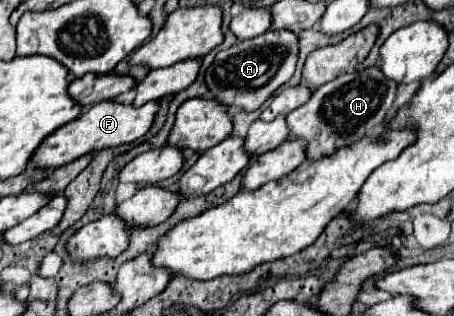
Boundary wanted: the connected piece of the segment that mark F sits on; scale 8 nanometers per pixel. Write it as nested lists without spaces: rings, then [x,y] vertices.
[[[102,100],[82,112],[82,116],[76,118],[76,122],[70,122],[56,130],[56,134],[50,134],[42,144],[40,150],[32,156],[32,164],[40,168],[58,168],[64,166],[84,154],[98,152],[102,148],[114,148],[122,144],[130,144],[138,138],[142,138],[154,124],[154,118],[158,114],[158,102],[148,102],[140,108],[132,104],[118,104],[114,100]]]

